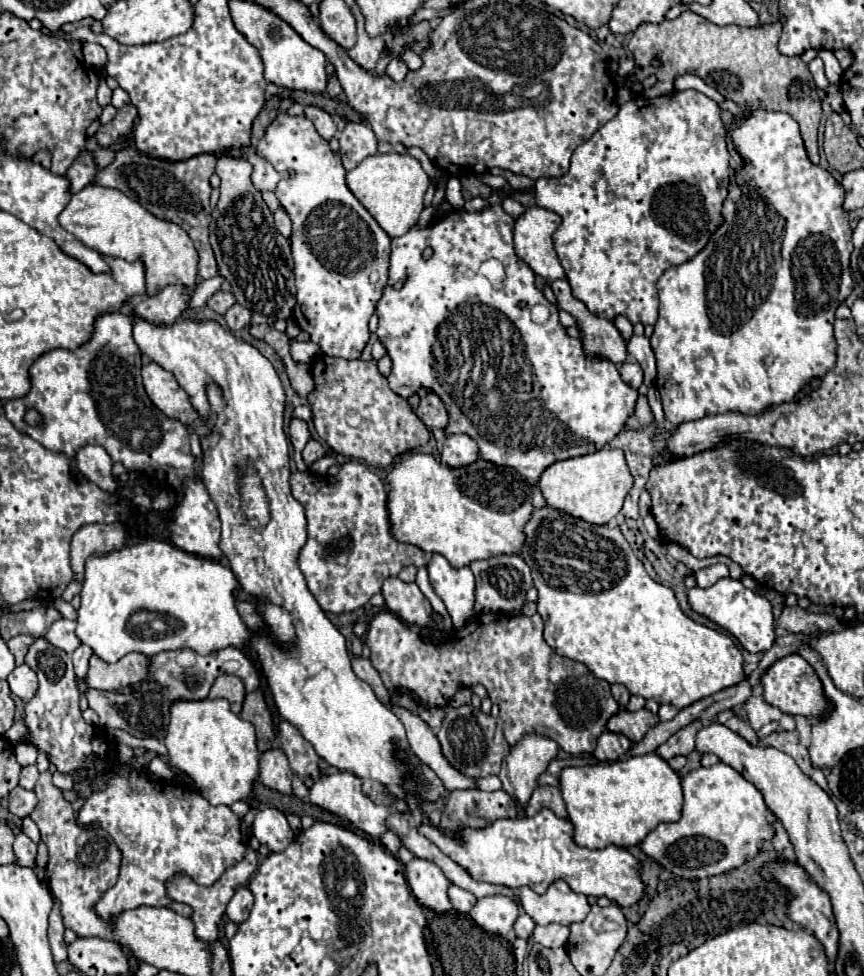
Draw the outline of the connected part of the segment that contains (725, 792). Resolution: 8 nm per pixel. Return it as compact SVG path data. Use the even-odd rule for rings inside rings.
M718 762L710 768L700 768L682 778L682 790L684 790L684 806L682 806L682 818L678 822L660 824L656 830L652 830L646 840L640 844L644 854L648 854L652 860L660 862L666 870L680 878L706 878L724 874L732 868L742 866L744 862L758 856L760 848L758 842L768 842L774 838L776 830L772 822L768 820L770 808L764 802L762 792L740 772L736 772L732 766Z

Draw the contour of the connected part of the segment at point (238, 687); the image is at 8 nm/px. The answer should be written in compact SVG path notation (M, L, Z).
M222 674L214 680L212 688L210 688L210 698L226 698L230 702L230 710L234 714L240 714L242 710L242 702L246 698L244 692L244 684L238 676L232 674Z

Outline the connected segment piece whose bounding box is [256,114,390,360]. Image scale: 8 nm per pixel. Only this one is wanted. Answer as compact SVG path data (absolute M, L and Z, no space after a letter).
M278 114L272 124L266 128L266 134L256 144L256 154L268 160L276 172L286 174L288 178L280 180L276 196L282 208L292 218L292 258L294 258L294 276L296 276L296 308L294 318L302 330L312 336L312 342L328 356L340 356L346 360L360 358L368 338L368 320L376 310L376 302L382 298L382 290L388 280L388 256L390 256L390 238L370 216L370 212L352 196L346 186L346 170L342 166L340 154L332 154L324 138L318 136L312 120L306 116L288 116Z

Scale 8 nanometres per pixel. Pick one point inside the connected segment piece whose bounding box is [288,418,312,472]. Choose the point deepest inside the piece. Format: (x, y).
(299, 434)

